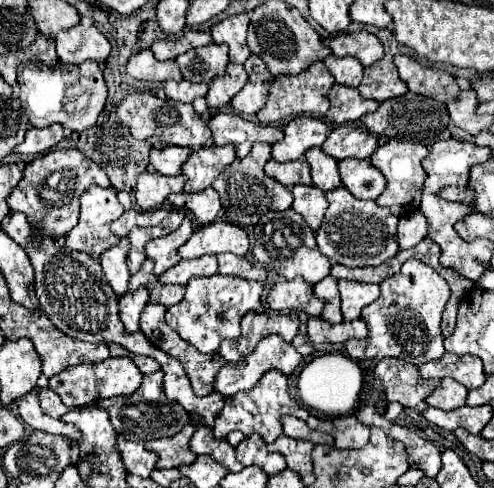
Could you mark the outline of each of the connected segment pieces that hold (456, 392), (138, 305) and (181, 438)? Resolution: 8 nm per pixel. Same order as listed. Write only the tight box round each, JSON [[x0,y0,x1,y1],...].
[[426,379,468,409],[120,287,150,333],[146,423,198,469]]

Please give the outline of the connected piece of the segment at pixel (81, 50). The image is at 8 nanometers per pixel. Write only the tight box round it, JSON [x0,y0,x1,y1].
[56,25,110,63]

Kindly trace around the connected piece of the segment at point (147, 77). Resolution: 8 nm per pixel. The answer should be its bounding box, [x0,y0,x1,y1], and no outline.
[126,49,182,81]

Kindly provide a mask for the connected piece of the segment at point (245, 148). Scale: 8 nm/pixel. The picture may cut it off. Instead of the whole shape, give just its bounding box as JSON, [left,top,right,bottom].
[210,113,282,157]

